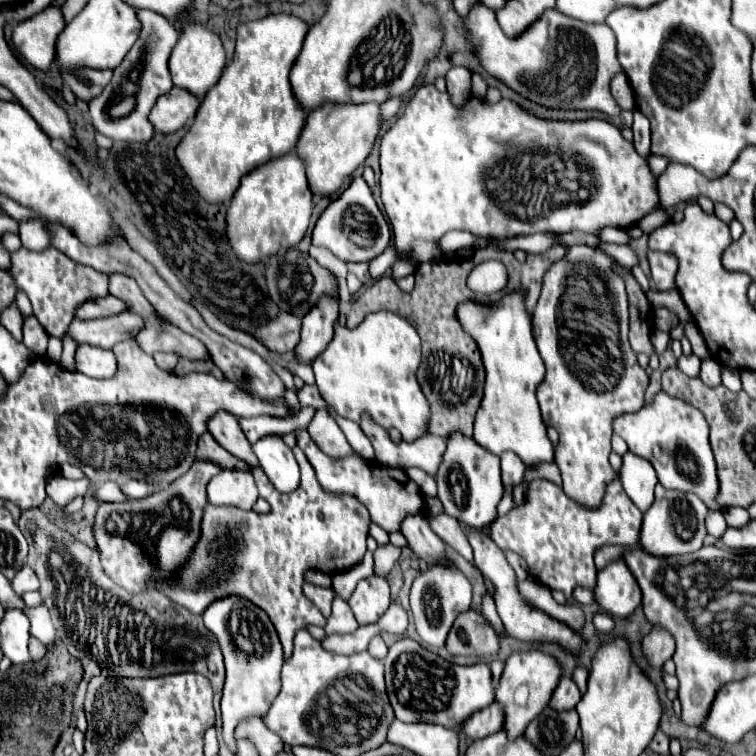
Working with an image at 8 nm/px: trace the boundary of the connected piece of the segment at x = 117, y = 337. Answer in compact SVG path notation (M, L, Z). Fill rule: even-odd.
M123 310L115 316L107 316L99 320L73 320L67 328L67 334L77 344L113 348L117 342L137 336L141 326L143 326L141 316L135 316L133 312Z

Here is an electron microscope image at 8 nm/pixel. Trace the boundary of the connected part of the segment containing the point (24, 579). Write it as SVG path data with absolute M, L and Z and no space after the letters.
M25 564L25 566L15 574L15 578L11 580L11 586L13 586L13 590L17 592L17 596L23 596L25 592L37 590L37 588L39 588L39 580L37 580L35 572Z

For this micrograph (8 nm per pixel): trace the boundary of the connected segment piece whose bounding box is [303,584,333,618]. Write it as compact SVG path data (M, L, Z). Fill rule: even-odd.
M303 584L303 592L321 610L321 614L325 618L331 616L331 602L333 602L331 588L319 588L319 586L313 586L313 584Z

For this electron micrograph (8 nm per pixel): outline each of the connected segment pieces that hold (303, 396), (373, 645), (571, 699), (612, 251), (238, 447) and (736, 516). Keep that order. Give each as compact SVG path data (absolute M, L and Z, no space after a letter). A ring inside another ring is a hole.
M303 386L299 390L299 402L301 402L301 406L313 406L317 410L327 408L327 402L321 398L317 386Z
M375 636L375 640L369 642L369 652L371 652L371 656L375 656L379 660L383 660L387 656L387 646L381 636Z
M561 678L551 700L549 700L549 708L555 710L571 710L575 708L575 704L581 700L579 690L575 686L575 682L571 678Z
M599 242L595 248L601 250L601 252L605 252L607 256L611 256L615 262L627 264L629 268L633 268L633 266L637 264L637 256L635 256L635 252L633 252L629 246L619 246L619 244L609 244L609 242Z
M217 412L209 424L207 424L211 436L233 456L239 456L241 460L245 460L247 464L251 464L251 468L255 468L259 462L255 460L255 454L251 450L251 444L247 442L247 438L243 436L237 420L233 414L229 412Z
M739 506L728 507L724 511L724 517L728 526L741 527L750 520L748 510Z

